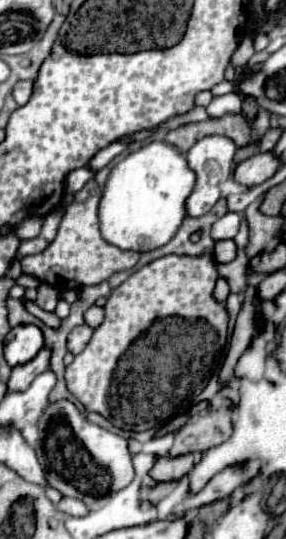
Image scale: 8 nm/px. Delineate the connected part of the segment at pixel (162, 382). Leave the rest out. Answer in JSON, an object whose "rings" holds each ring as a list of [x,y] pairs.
{"rings":[[[202,254],[202,256],[162,256],[146,266],[142,266],[140,270],[136,270],[126,282],[122,282],[116,290],[112,290],[106,306],[104,306],[104,322],[94,328],[92,340],[88,342],[88,346],[74,358],[74,362],[70,366],[66,366],[66,384],[68,390],[84,404],[84,408],[88,412],[100,412],[106,420],[110,420],[114,426],[122,428],[122,430],[134,430],[134,432],[142,432],[142,430],[150,430],[150,428],[162,428],[168,420],[172,420],[178,414],[186,414],[194,404],[198,394],[206,388],[206,384],[212,378],[212,370],[216,372],[218,366],[222,364],[222,356],[224,356],[224,348],[226,348],[226,338],[228,338],[228,312],[226,306],[222,302],[218,302],[214,298],[214,284],[218,280],[218,272],[216,272],[216,264],[214,264],[214,256],[212,254]]]}

